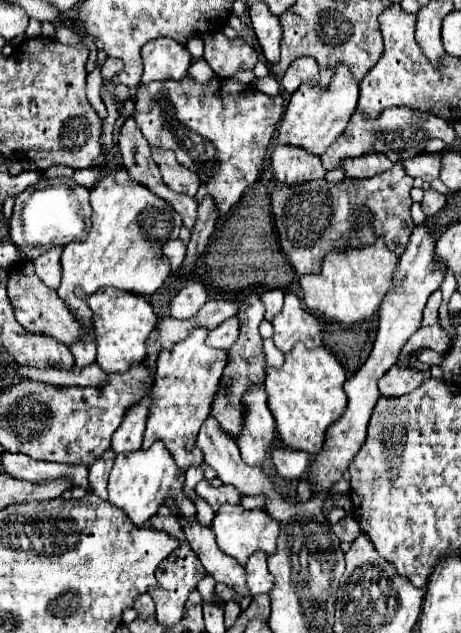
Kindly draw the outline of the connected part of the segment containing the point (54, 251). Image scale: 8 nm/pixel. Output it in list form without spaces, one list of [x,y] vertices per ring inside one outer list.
[[[50,248],[44,256],[32,260],[36,276],[50,288],[56,288],[56,284],[60,284],[60,254],[62,248]]]

